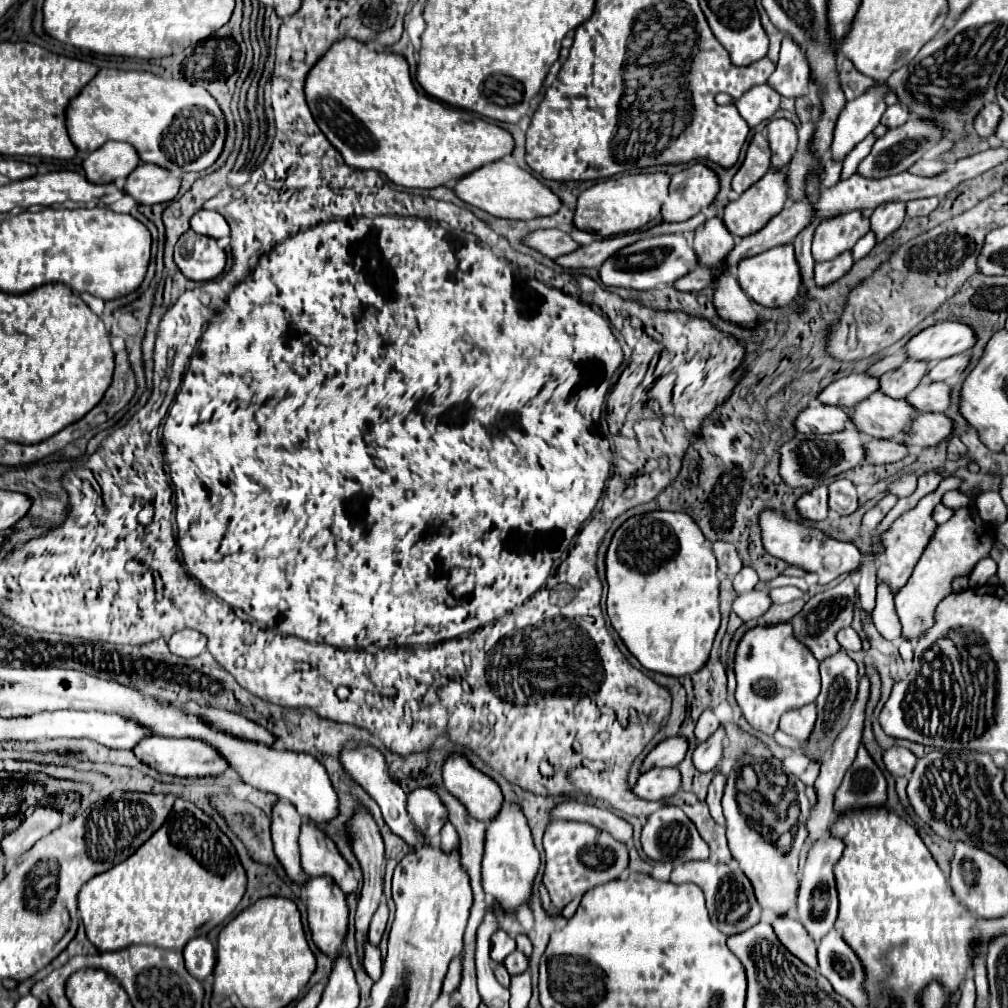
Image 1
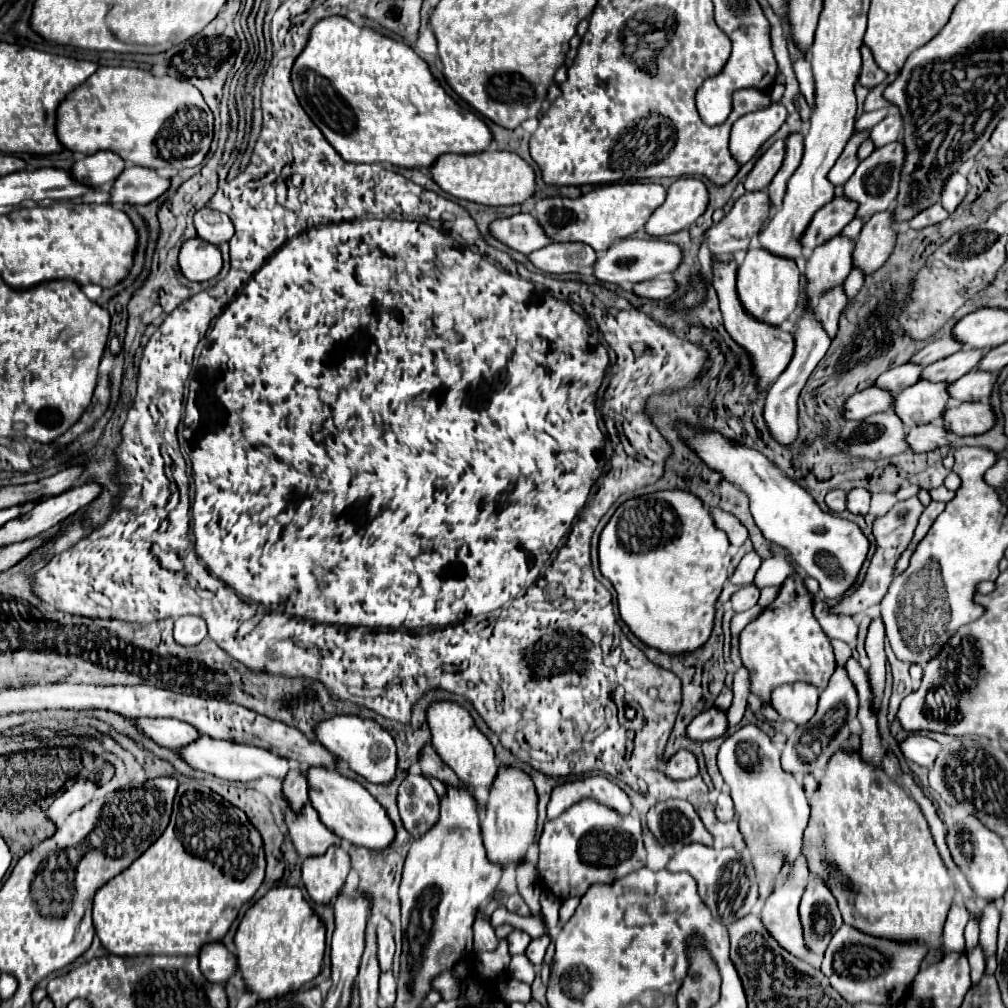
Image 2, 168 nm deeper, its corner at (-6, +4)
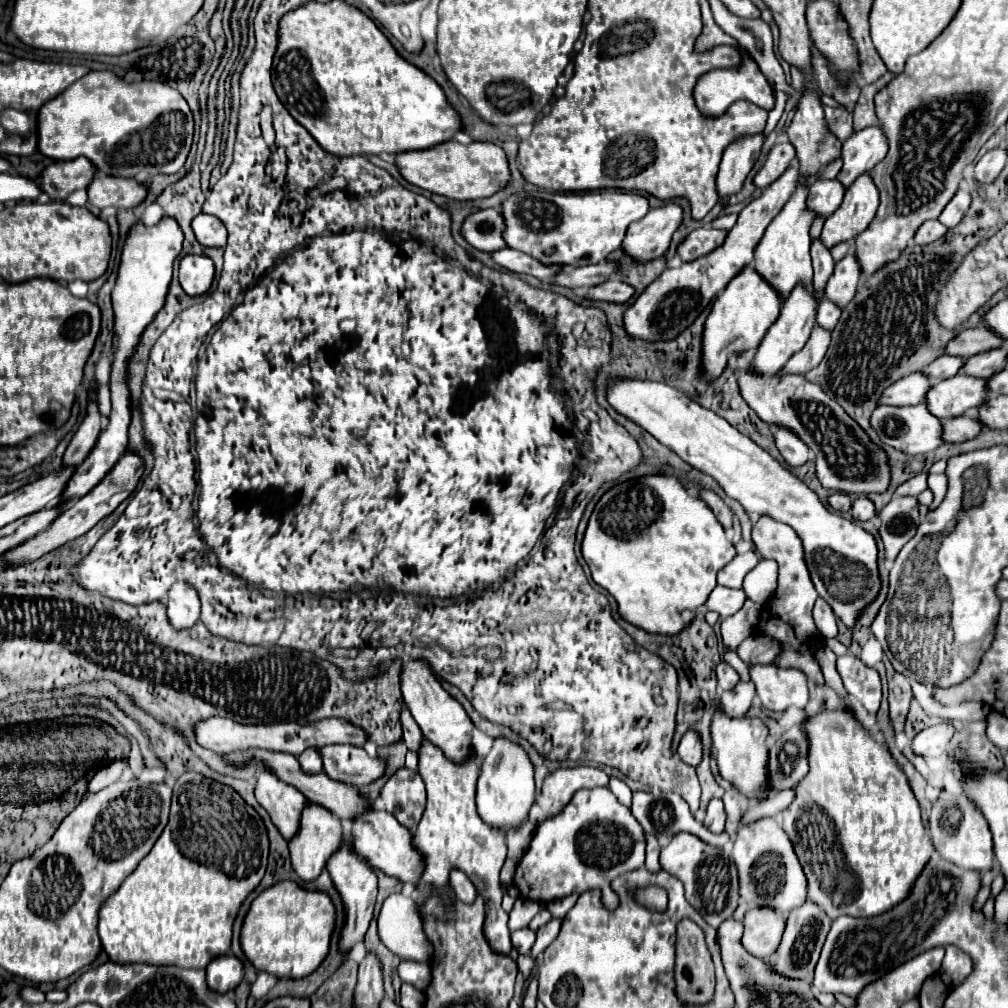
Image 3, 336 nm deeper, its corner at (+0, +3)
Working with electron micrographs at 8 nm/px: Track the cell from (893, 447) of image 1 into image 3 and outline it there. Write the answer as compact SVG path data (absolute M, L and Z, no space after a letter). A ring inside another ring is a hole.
M958 416L944 422L944 440L946 442L966 442L976 438L982 432L984 424L972 416Z

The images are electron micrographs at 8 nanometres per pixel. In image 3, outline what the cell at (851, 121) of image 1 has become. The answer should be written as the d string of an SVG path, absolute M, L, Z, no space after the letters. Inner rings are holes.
M816 180L808 192L806 208L814 212L816 218L828 218L842 204L844 188L838 180Z

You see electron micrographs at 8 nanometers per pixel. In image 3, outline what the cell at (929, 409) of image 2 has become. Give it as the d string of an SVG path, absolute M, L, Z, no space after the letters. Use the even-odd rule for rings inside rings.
M954 376L952 380L942 380L928 392L928 408L942 418L956 418L970 408L982 406L988 398L988 380L974 376Z

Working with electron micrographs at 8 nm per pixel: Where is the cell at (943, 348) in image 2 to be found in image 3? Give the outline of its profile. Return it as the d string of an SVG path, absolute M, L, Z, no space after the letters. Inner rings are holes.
M978 326L972 330L962 330L956 338L952 338L952 344L948 344L946 354L970 358L980 352L1000 348L1002 344L1004 344L1004 338L1000 338L994 330L990 330L988 326Z

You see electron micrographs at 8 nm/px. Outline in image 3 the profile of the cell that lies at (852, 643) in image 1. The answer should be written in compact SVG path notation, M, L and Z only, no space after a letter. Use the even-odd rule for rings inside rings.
M818 598L816 604L814 604L814 624L818 628L818 632L824 636L824 638L834 638L838 634L838 622L836 622L836 616L832 612L832 608L826 604L826 600Z

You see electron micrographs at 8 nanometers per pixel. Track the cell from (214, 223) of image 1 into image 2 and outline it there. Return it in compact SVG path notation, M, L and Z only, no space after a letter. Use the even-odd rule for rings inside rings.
M208 207L200 209L194 215L194 225L196 225L198 237L202 237L214 245L222 245L222 243L230 241L235 233L234 223L230 221L228 215L208 209Z

